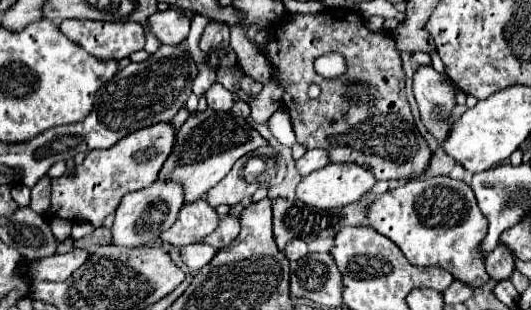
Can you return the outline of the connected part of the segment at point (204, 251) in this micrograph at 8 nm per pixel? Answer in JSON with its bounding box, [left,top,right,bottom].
[180,243,216,271]

